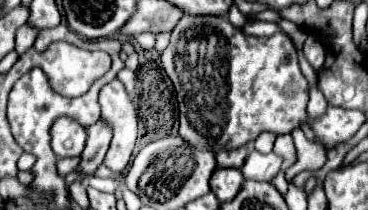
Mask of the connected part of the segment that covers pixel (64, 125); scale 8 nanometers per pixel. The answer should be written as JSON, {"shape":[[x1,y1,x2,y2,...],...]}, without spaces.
{"shape":[[58,118,52,126,52,150,60,158,80,156,86,142,86,128,70,118]]}

